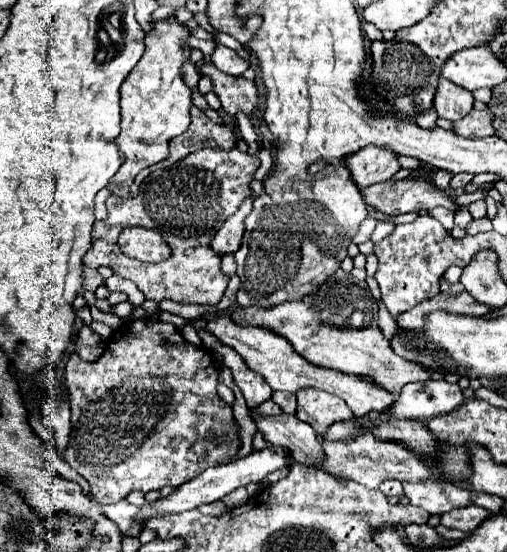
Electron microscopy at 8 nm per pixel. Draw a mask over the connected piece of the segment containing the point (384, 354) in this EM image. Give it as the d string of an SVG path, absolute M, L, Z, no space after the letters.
M338 270L326 286L306 296L302 302L284 302L270 310L258 310L254 306L236 308L234 322L270 326L276 334L290 338L290 344L296 346L298 354L314 366L332 368L342 374L370 376L374 384L394 394L398 394L408 382L430 380L430 374L420 364L408 362L392 352L390 342L378 328L378 304L366 282L356 280L352 274L342 270Z

